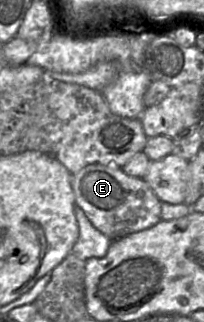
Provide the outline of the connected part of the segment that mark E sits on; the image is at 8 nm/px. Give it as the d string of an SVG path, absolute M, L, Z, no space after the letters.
M93 163L71 178L75 204L79 206L92 225L112 241L148 229L162 218L162 201L143 178L127 175L115 165Z

